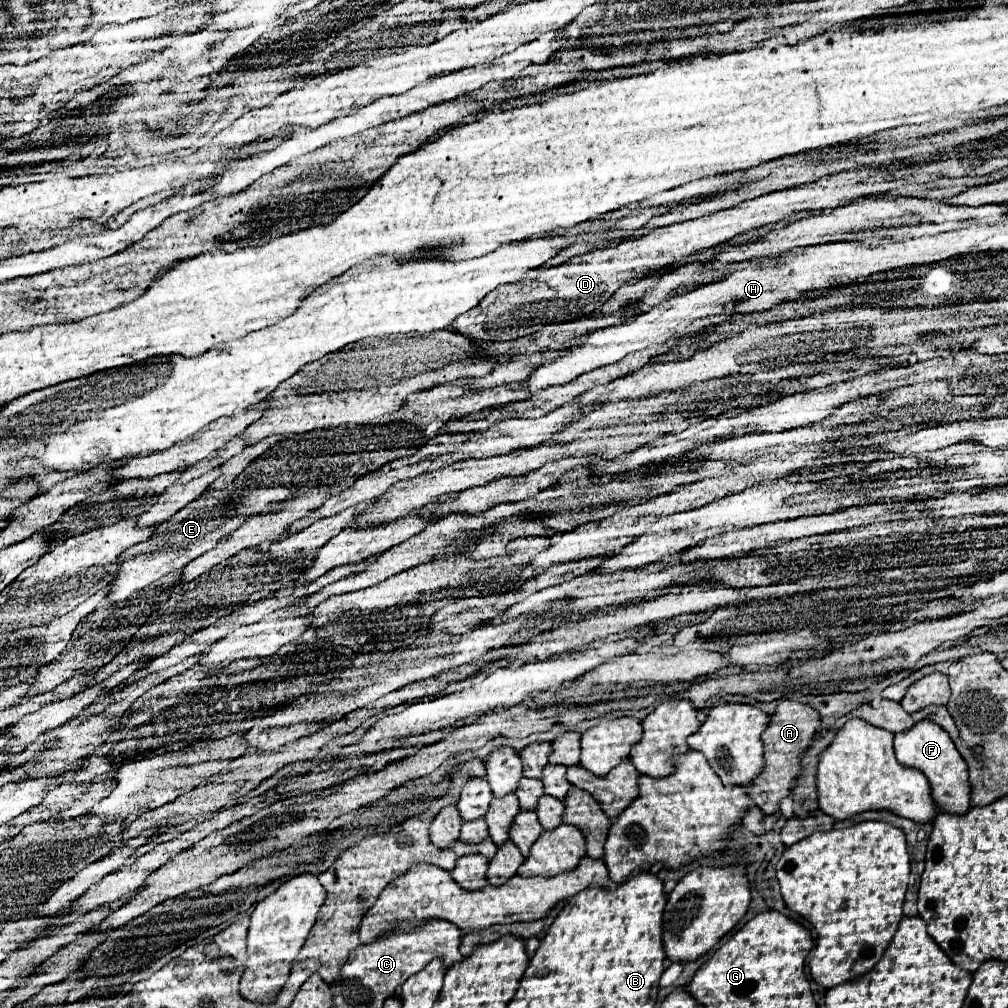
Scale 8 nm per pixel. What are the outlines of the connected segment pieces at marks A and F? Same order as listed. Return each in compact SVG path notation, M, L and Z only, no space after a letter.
M780 699L776 711L770 715L770 723L762 733L764 741L764 769L762 773L746 787L748 797L762 809L762 813L778 811L778 805L784 797L790 795L794 779L800 771L800 757L810 745L812 735L820 727L820 717L816 709L800 703L798 699Z
M922 719L910 729L894 735L896 759L904 767L918 769L926 775L932 791L932 799L948 813L966 813L970 809L970 783L966 763L954 747L950 735L930 719Z

